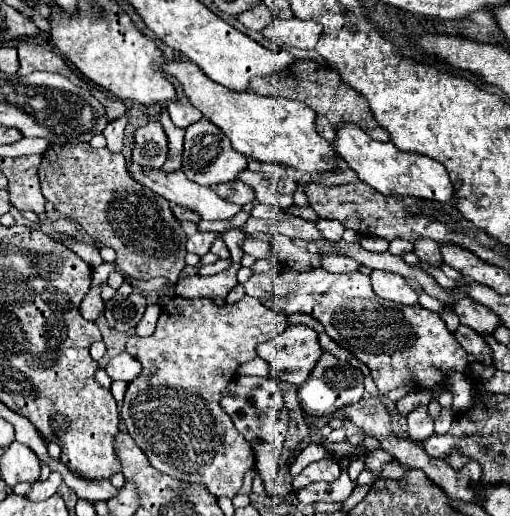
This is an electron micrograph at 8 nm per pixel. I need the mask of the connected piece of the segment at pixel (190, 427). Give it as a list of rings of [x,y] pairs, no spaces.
[[[162,294],[158,304],[160,318],[156,332],[150,338],[132,336],[126,342],[126,352],[142,364],[142,372],[128,384],[120,416],[126,422],[128,434],[158,472],[184,482],[202,484],[216,498],[234,498],[242,488],[246,470],[254,468],[254,452],[244,436],[236,432],[228,414],[220,408],[220,392],[236,378],[236,368],[240,364],[256,358],[256,344],[278,336],[288,324],[286,320],[280,320],[278,312],[262,306],[258,298],[252,296],[244,296],[234,304],[216,306],[208,298],[188,300]]]

